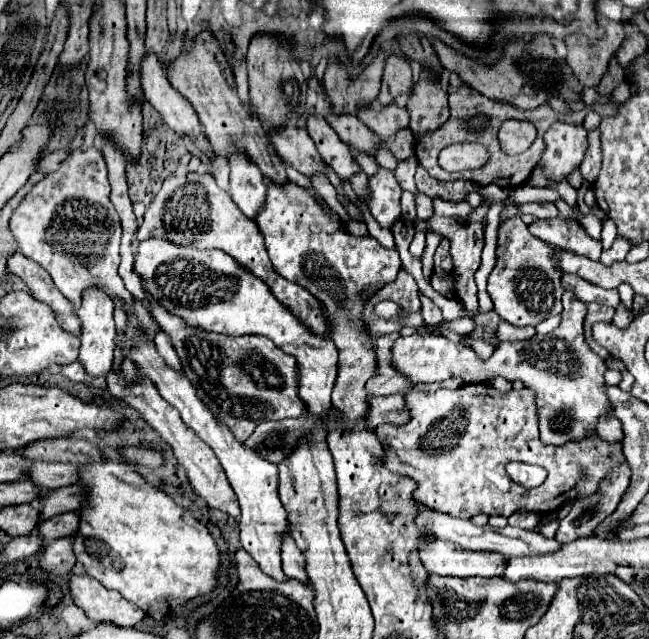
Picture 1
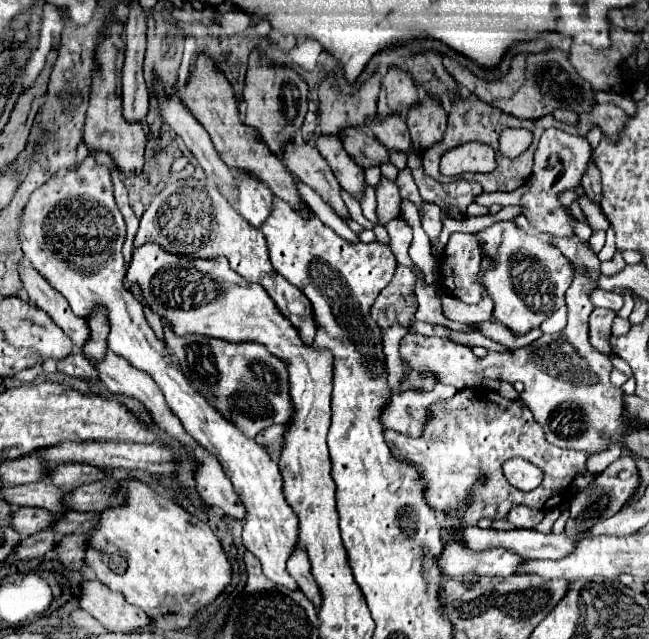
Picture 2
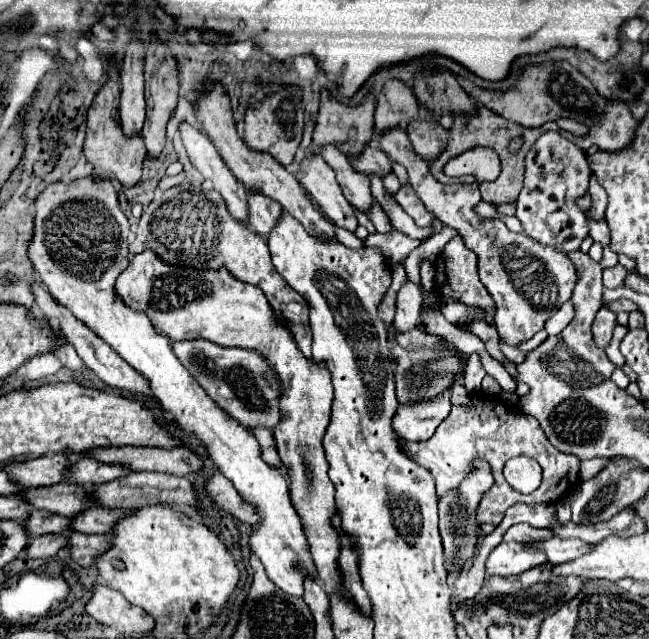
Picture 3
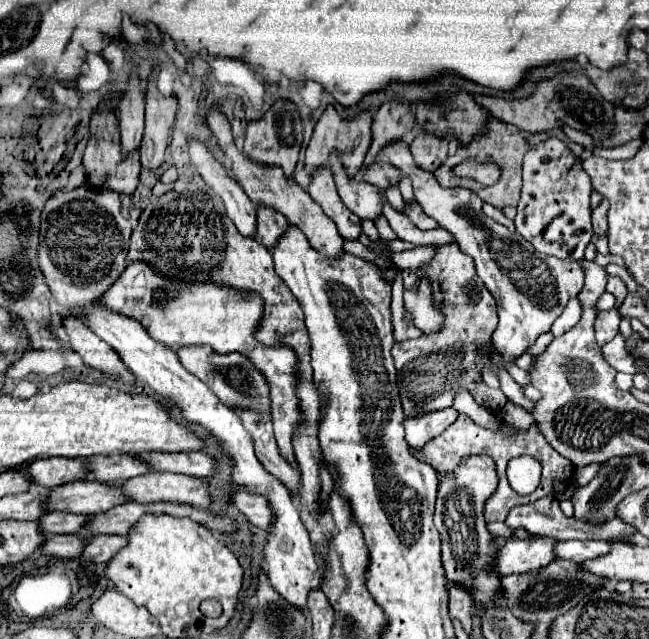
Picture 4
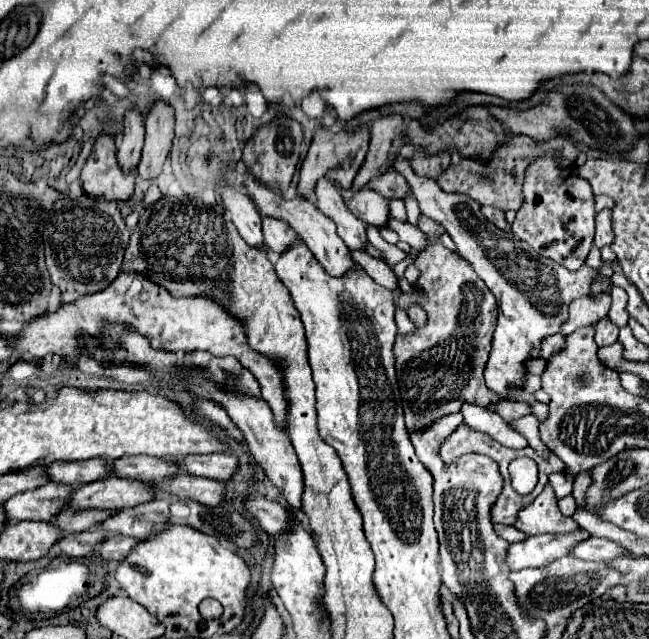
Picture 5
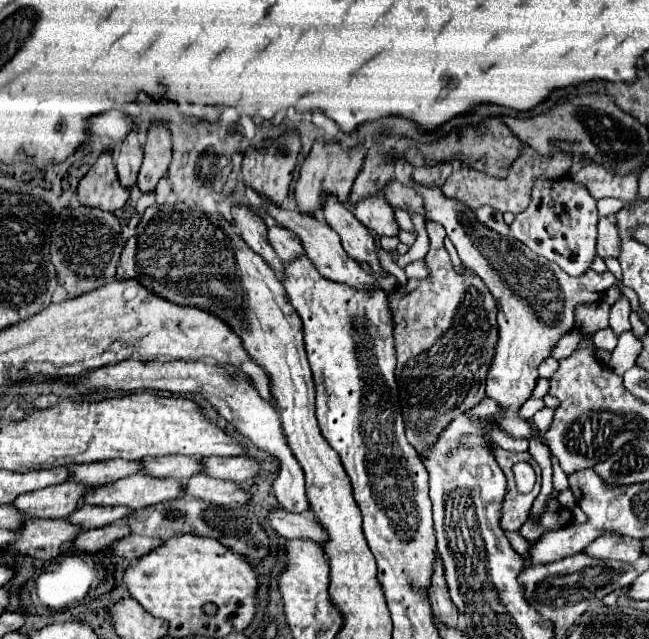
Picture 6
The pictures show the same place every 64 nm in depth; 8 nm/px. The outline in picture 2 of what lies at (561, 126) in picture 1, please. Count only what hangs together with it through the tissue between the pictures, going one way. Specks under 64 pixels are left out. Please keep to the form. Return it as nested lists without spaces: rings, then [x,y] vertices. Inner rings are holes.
[[[548,128],[542,134],[538,150],[534,154],[532,178],[528,180],[528,190],[522,198],[524,214],[528,216],[528,220],[532,222],[532,226],[538,232],[546,232],[546,234],[554,234],[554,236],[574,234],[572,222],[566,216],[564,206],[556,200],[556,194],[564,192],[564,190],[572,190],[580,182],[580,178],[586,170],[586,164],[590,160],[590,154],[592,154],[592,148],[590,148],[586,136],[574,136],[574,134],[568,134],[558,128]]]

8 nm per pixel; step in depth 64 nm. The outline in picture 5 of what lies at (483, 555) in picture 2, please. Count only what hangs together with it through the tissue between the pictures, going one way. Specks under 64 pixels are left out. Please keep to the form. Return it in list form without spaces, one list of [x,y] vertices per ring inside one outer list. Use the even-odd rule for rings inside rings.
[[[580,530],[580,534],[538,534],[524,538],[522,542],[512,542],[506,554],[506,564],[512,572],[524,570],[524,568],[542,568],[548,566],[548,562],[554,562],[560,556],[566,556],[572,546],[590,534],[586,530]]]

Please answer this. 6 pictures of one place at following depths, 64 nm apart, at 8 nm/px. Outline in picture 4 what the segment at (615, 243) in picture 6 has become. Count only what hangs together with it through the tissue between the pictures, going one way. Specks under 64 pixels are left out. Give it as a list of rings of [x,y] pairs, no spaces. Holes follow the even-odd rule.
[[[602,196],[600,206],[592,210],[592,226],[596,234],[606,234],[608,232],[608,222],[606,222],[606,212],[608,212],[608,200]]]

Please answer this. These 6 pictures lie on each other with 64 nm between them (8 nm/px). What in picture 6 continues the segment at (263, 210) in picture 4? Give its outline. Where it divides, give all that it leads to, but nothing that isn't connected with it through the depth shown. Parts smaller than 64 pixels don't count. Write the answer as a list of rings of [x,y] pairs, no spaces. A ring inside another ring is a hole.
[[[268,226],[268,242],[276,250],[276,254],[278,254],[278,258],[282,262],[288,262],[288,260],[304,254],[300,238],[292,230],[288,230],[288,228]]]

